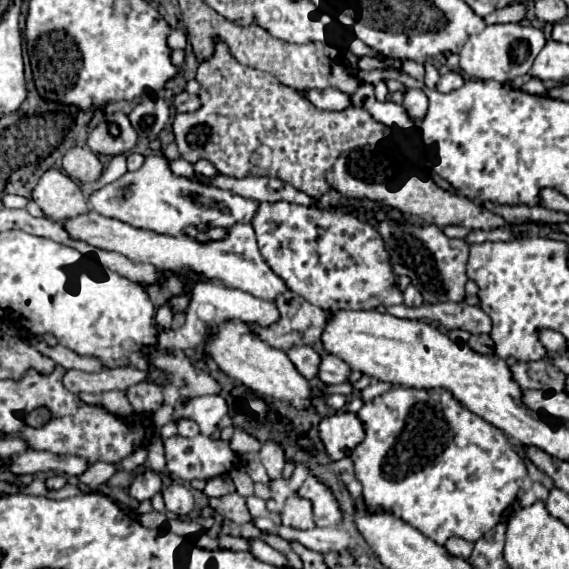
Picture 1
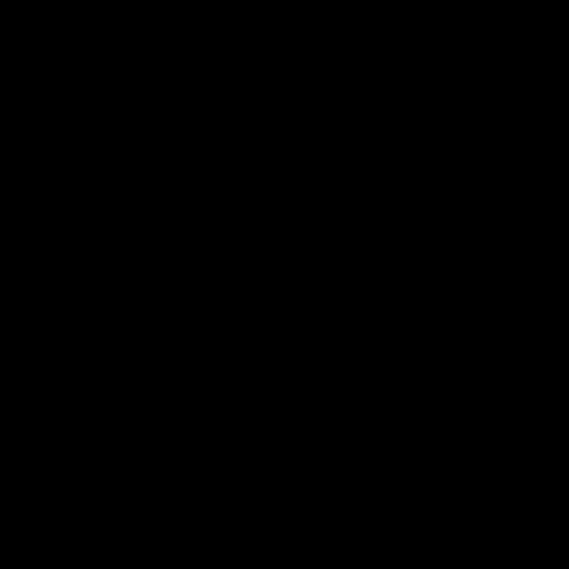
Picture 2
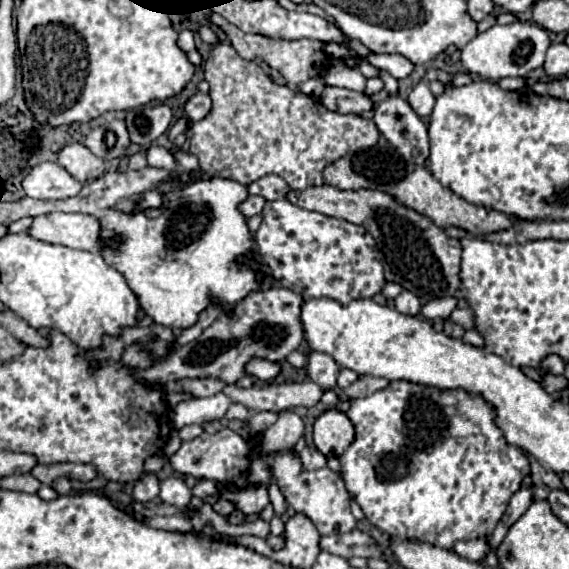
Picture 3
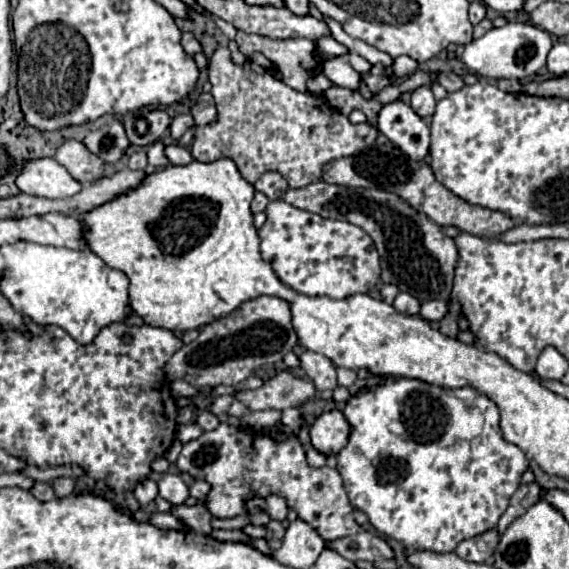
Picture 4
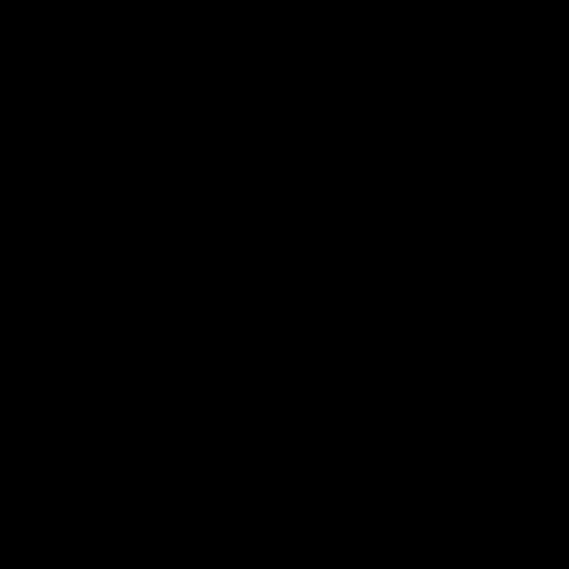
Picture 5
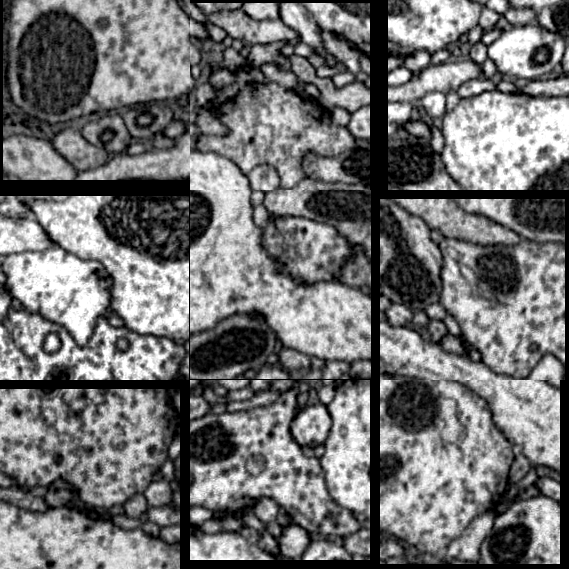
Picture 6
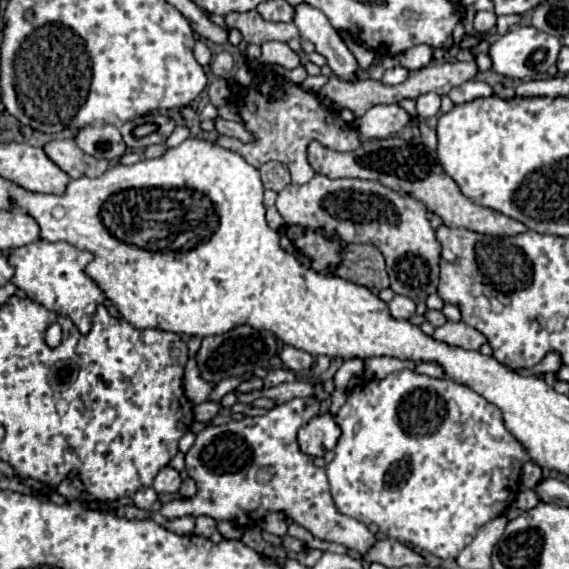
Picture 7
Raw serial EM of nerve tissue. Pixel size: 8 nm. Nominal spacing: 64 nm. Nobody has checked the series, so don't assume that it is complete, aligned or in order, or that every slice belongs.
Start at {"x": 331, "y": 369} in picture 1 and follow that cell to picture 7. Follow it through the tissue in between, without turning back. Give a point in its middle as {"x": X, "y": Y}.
{"x": 296, "y": 360}

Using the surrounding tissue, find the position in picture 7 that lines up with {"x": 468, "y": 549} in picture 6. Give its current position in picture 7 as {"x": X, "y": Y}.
{"x": 478, "y": 555}

